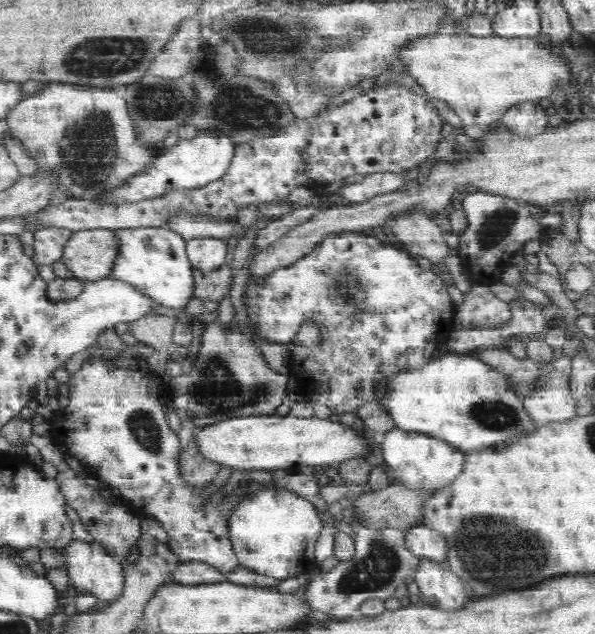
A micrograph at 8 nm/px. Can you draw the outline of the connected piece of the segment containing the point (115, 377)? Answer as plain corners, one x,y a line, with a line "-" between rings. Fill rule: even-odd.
99,352
93,356
88,357
83,361
81,369
79,369
75,374
70,376
69,382
69,405
63,410
55,412
54,420
52,424
51,436
59,444
59,446
70,453
75,455
75,457
80,460
81,464
86,468
88,473
91,475
92,479
100,479
104,482
105,488
117,489
121,497
122,502
127,505
133,512
143,513
143,515
154,517
156,521
161,523
165,533
169,536
169,540
166,542
168,549
171,553
179,559
179,562
207,562
209,565
213,565
221,571
221,573
227,573
231,571
234,567
240,564
238,554
235,553
233,542
231,541
230,535
230,519
235,512
238,511
239,504
242,503
243,499
247,497
249,493
254,490
254,485
249,482
240,482
233,487
233,491
227,491
227,495
219,501
219,503
213,503
213,493
209,491
209,487
205,489
204,485
193,485
190,481
186,480
186,477
182,476
182,458
181,453
181,443
179,442
179,434
175,433
167,421
167,412
172,408
170,403
169,387
166,388
166,397
161,397
157,395
153,389
153,378
147,372
141,373
138,370
120,367
119,365
113,364
111,362
111,357
109,353

